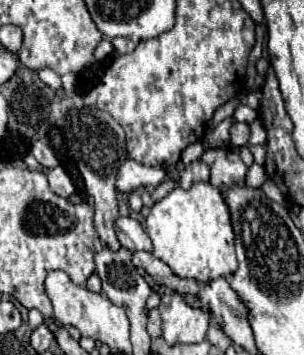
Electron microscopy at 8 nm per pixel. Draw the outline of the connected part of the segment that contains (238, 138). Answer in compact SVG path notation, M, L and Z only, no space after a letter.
M235 122L229 132L231 132L231 144L233 144L233 146L243 146L243 144L247 144L247 140L249 140L249 126L247 126L247 124Z

